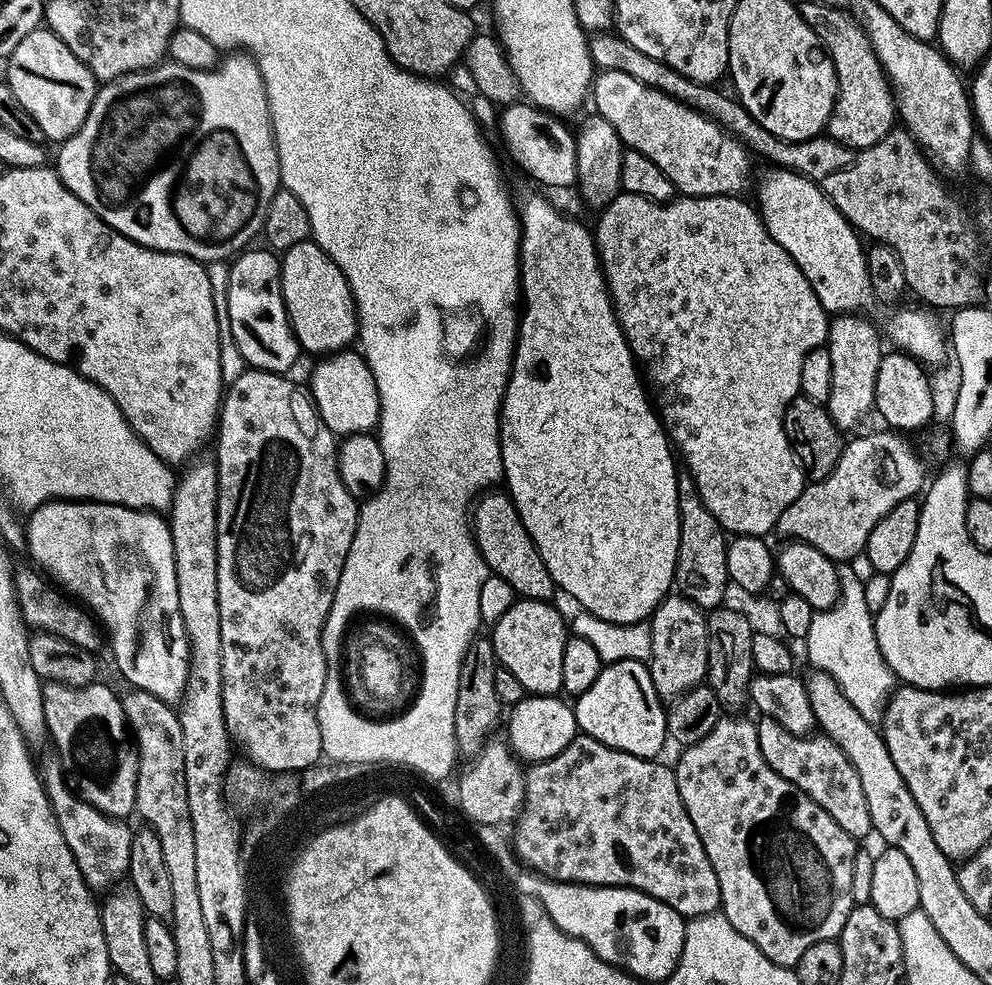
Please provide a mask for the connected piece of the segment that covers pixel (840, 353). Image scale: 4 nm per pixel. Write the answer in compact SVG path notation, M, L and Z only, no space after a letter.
M846 312L833 315L828 321L826 347L830 354L830 394L826 407L830 418L842 430L854 427L874 408L874 382L878 382L878 366L885 349L880 348L882 336L877 325L875 328L867 319L867 315Z

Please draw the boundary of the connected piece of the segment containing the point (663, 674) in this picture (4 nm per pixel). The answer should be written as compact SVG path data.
M665 596L664 601L654 609L650 617L650 650L652 656L646 661L648 673L661 701L671 702L683 692L689 692L691 688L697 688L698 685L705 683L708 675L708 622L705 613L685 596Z

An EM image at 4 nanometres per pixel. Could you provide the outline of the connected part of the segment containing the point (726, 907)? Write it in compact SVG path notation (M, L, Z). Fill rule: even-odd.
M744 714L721 715L720 721L716 723L714 730L710 730L710 734L706 734L706 738L687 745L681 751L684 753L681 754L680 761L674 764L678 794L682 794L686 814L690 814L690 822L694 822L694 830L698 830L698 838L702 838L702 846L710 858L710 866L714 866L714 874L718 874L722 915L728 919L730 926L734 926L734 930L738 930L738 934L754 942L754 946L758 946L758 950L762 950L762 954L766 954L770 962L783 968L795 969L798 958L806 954L809 946L814 946L814 942L836 940L842 926L846 926L846 918L854 906L850 894L850 878L854 874L858 840L857 837L846 834L846 830L842 830L842 826L838 826L838 822L834 822L834 818L830 818L830 814L826 814L826 810L822 810L818 802L814 802L806 793L798 790L798 786L786 782L782 774L774 774L774 770L770 770L770 762L762 758L762 750L758 747L758 730L755 723L740 715Z

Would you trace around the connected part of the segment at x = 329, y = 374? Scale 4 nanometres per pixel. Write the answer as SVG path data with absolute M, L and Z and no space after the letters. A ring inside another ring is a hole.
M345 350L317 359L315 363L310 395L316 405L316 413L321 416L322 422L329 427L333 436L343 438L359 432L371 433L380 423L380 399L374 374L363 355L356 350Z

